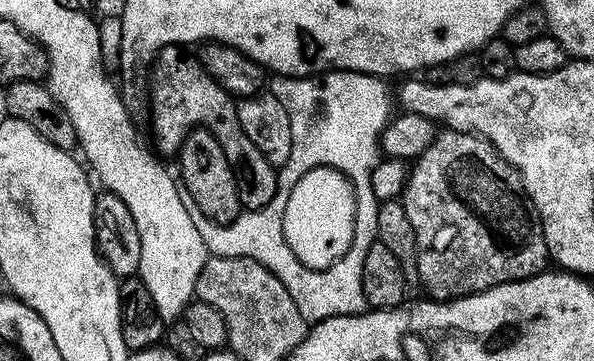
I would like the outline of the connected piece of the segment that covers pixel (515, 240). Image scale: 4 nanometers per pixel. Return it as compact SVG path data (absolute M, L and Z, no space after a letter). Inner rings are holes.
M456 131L442 132L421 153L421 156L412 162L411 172L408 174L408 182L403 194L403 204L407 211L407 219L411 219L411 227L415 227L415 243L417 244L417 266L419 267L420 288L426 289L428 296L434 301L455 301L458 297L470 297L472 293L482 293L496 285L522 281L528 277L534 277L536 273L546 268L545 261L550 260L549 248L543 235L541 217L533 206L533 201L525 192L525 185L521 176L499 155L499 151L493 144L476 133L459 133Z

